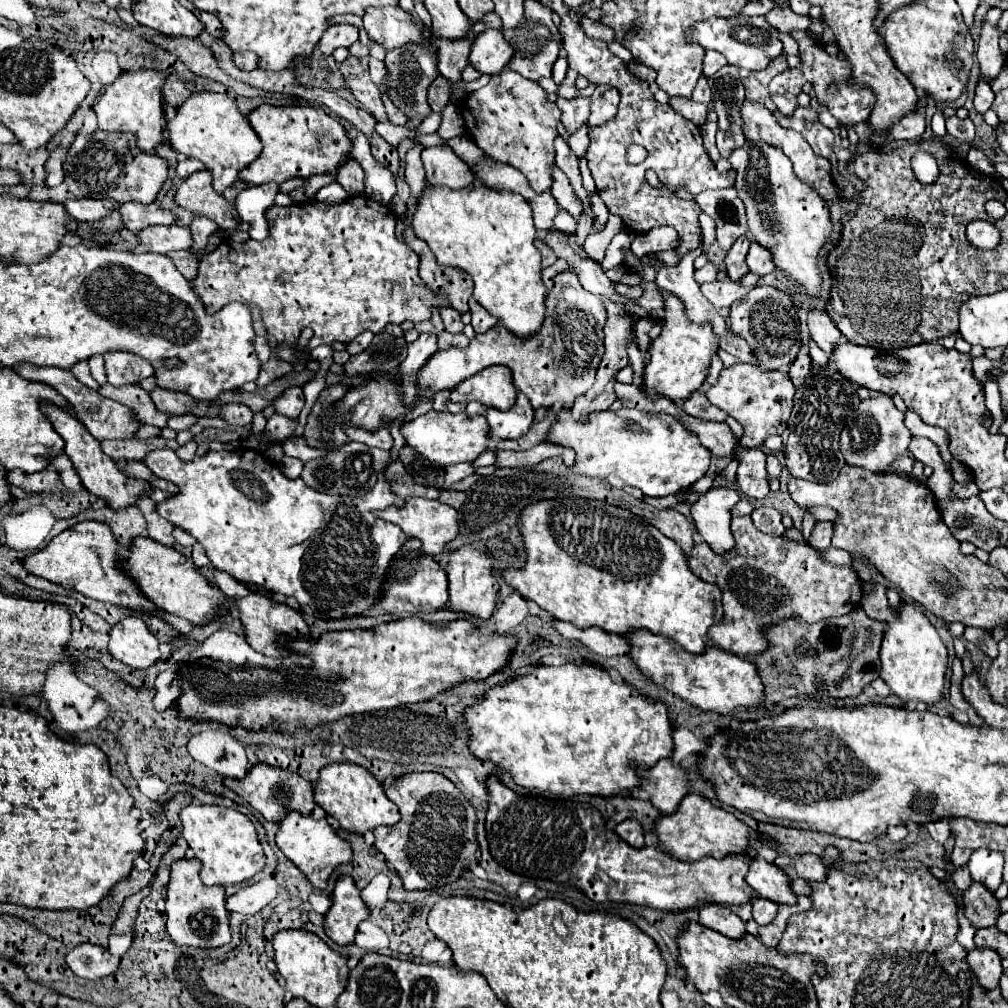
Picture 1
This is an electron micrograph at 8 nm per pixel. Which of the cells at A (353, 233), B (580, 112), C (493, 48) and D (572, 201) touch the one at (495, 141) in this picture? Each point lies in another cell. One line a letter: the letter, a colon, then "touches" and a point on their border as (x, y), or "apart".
A: apart
B: touches (558, 109)
C: touches (499, 73)
D: touches (550, 176)

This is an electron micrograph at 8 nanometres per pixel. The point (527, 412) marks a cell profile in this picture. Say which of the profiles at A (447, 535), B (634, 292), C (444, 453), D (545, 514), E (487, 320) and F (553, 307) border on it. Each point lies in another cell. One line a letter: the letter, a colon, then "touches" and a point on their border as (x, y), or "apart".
A: apart
B: apart
C: touches (488, 425)
D: apart
E: apart
F: touches (528, 400)

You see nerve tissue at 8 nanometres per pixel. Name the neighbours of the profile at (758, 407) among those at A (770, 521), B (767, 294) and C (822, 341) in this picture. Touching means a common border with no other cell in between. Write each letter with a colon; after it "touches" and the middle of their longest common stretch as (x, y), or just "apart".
A: apart
B: touches (767, 370)
C: apart

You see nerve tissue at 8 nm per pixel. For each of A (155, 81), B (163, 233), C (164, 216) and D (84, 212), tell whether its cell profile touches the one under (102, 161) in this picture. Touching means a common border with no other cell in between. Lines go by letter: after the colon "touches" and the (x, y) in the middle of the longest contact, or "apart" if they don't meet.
A: touches (129, 132)
B: apart
C: touches (136, 201)
D: touches (96, 198)

